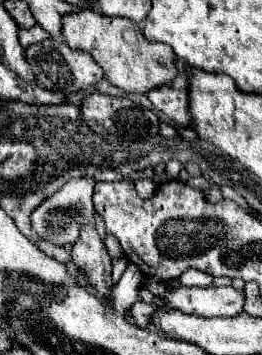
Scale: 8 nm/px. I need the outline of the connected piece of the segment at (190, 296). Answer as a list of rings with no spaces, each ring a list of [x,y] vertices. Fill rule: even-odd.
[[[144,276],[143,284],[155,296],[169,300],[171,308],[179,308],[185,314],[193,314],[199,318],[219,318],[219,316],[235,316],[243,310],[245,294],[235,290],[233,286],[209,286],[209,288],[170,289],[165,282],[158,282]]]

